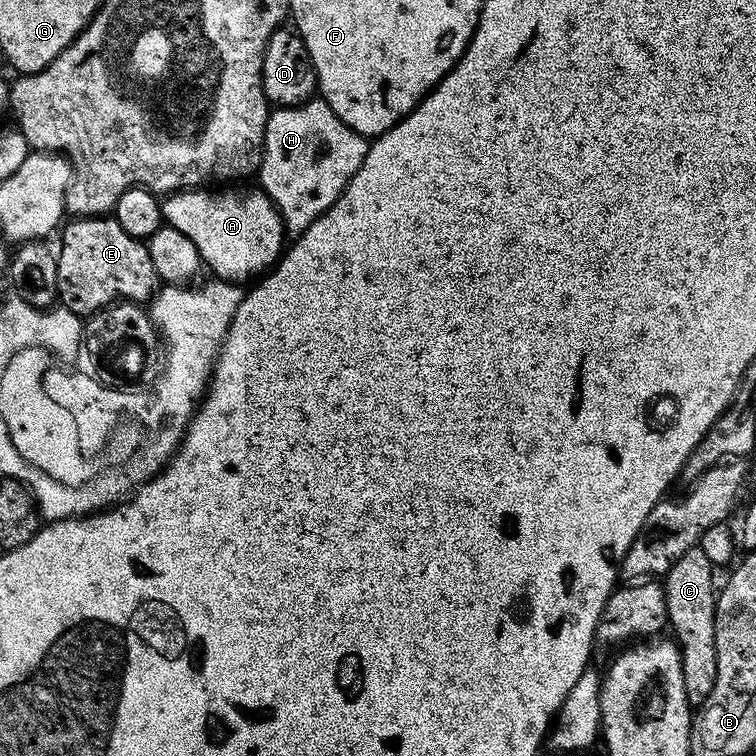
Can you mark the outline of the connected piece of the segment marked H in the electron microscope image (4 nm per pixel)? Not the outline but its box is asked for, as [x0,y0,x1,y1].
[259,98,369,233]

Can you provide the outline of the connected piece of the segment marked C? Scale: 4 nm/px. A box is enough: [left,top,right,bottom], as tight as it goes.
[663,545,717,707]

